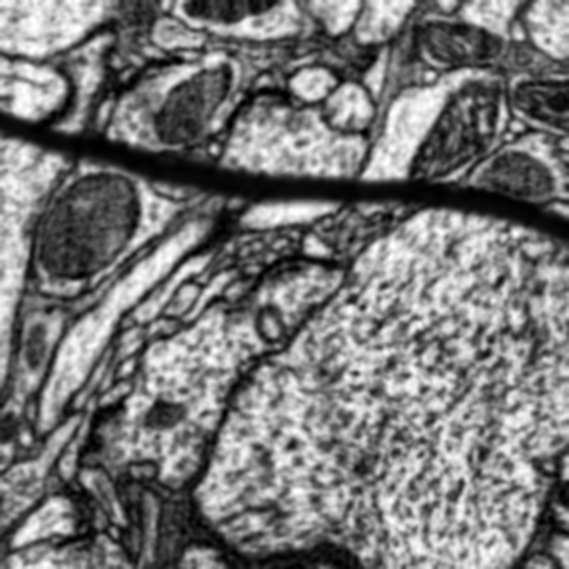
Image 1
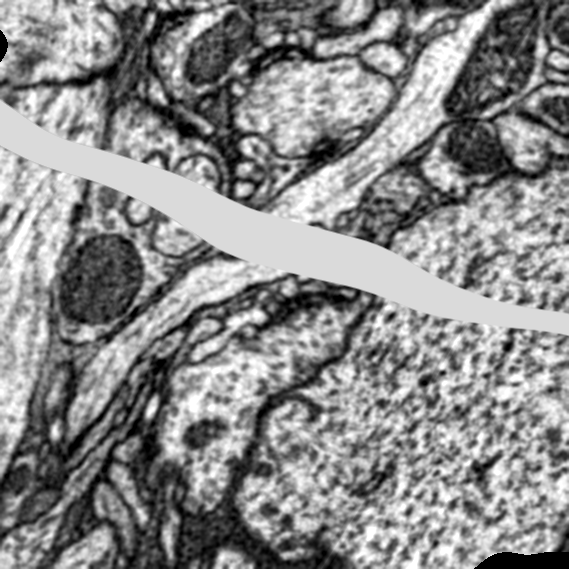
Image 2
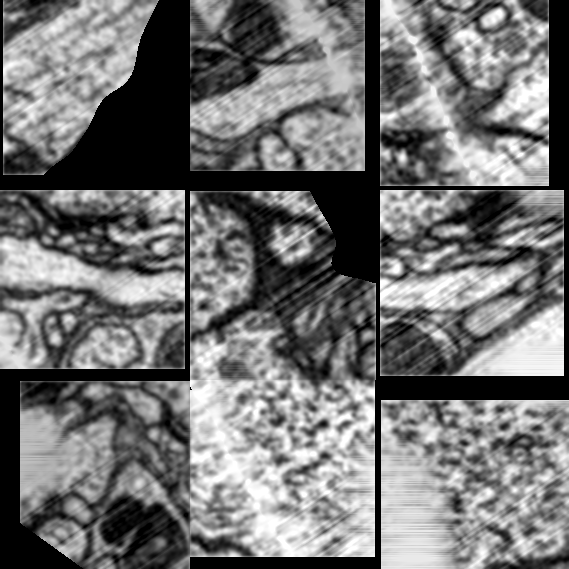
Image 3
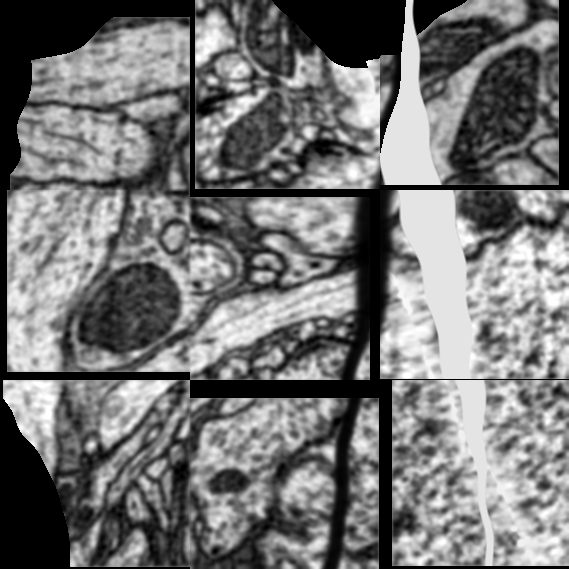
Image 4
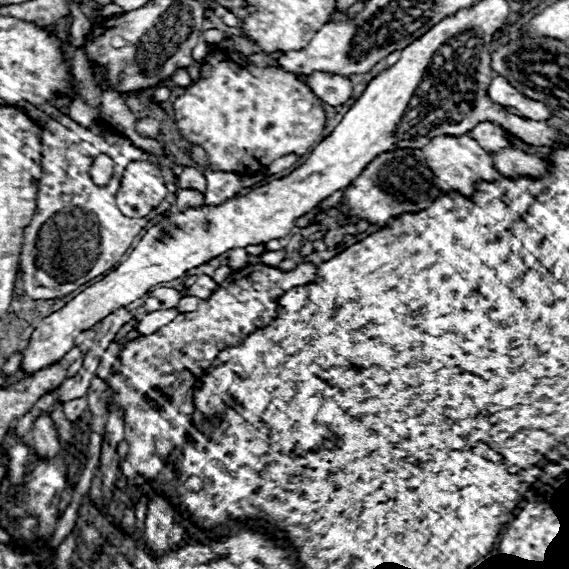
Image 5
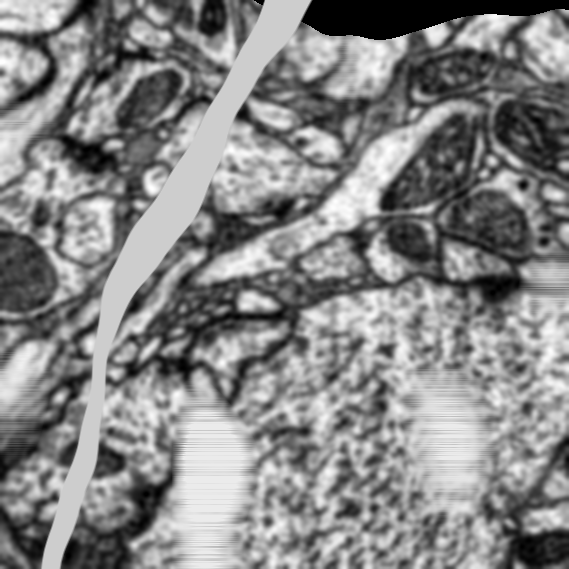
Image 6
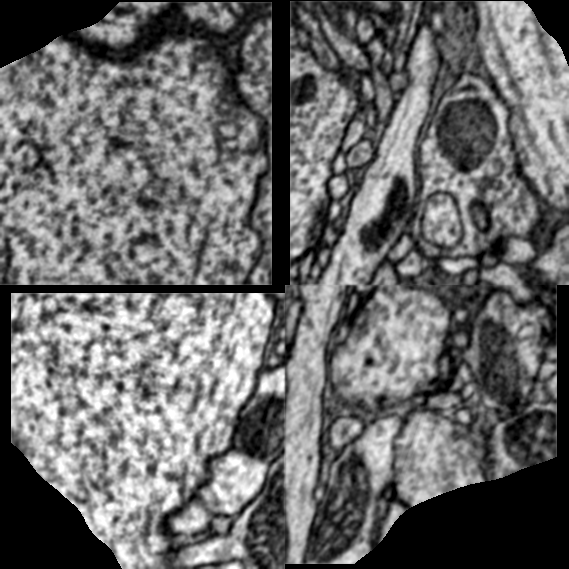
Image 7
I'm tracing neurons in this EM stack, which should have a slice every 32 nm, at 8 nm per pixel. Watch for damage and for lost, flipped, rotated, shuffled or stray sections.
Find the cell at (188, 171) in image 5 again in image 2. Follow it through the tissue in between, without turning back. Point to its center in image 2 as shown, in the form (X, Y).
(246, 169)

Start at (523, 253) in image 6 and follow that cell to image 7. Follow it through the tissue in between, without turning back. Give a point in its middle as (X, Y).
(219, 524)

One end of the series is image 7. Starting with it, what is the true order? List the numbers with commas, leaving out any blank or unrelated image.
7, 5, 4, 2, 3, 1, 6

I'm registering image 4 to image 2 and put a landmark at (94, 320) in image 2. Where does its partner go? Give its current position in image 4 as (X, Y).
(120, 348)

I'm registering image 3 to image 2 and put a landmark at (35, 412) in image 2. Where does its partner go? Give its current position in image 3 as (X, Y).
(524, 313)

